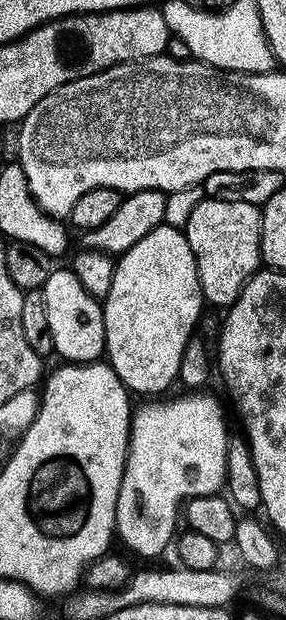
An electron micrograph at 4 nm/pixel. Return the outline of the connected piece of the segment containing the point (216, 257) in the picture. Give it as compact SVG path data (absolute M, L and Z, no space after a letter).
M206 197L188 215L184 232L188 247L192 247L203 302L207 306L233 305L246 282L263 264L261 208L252 203Z

